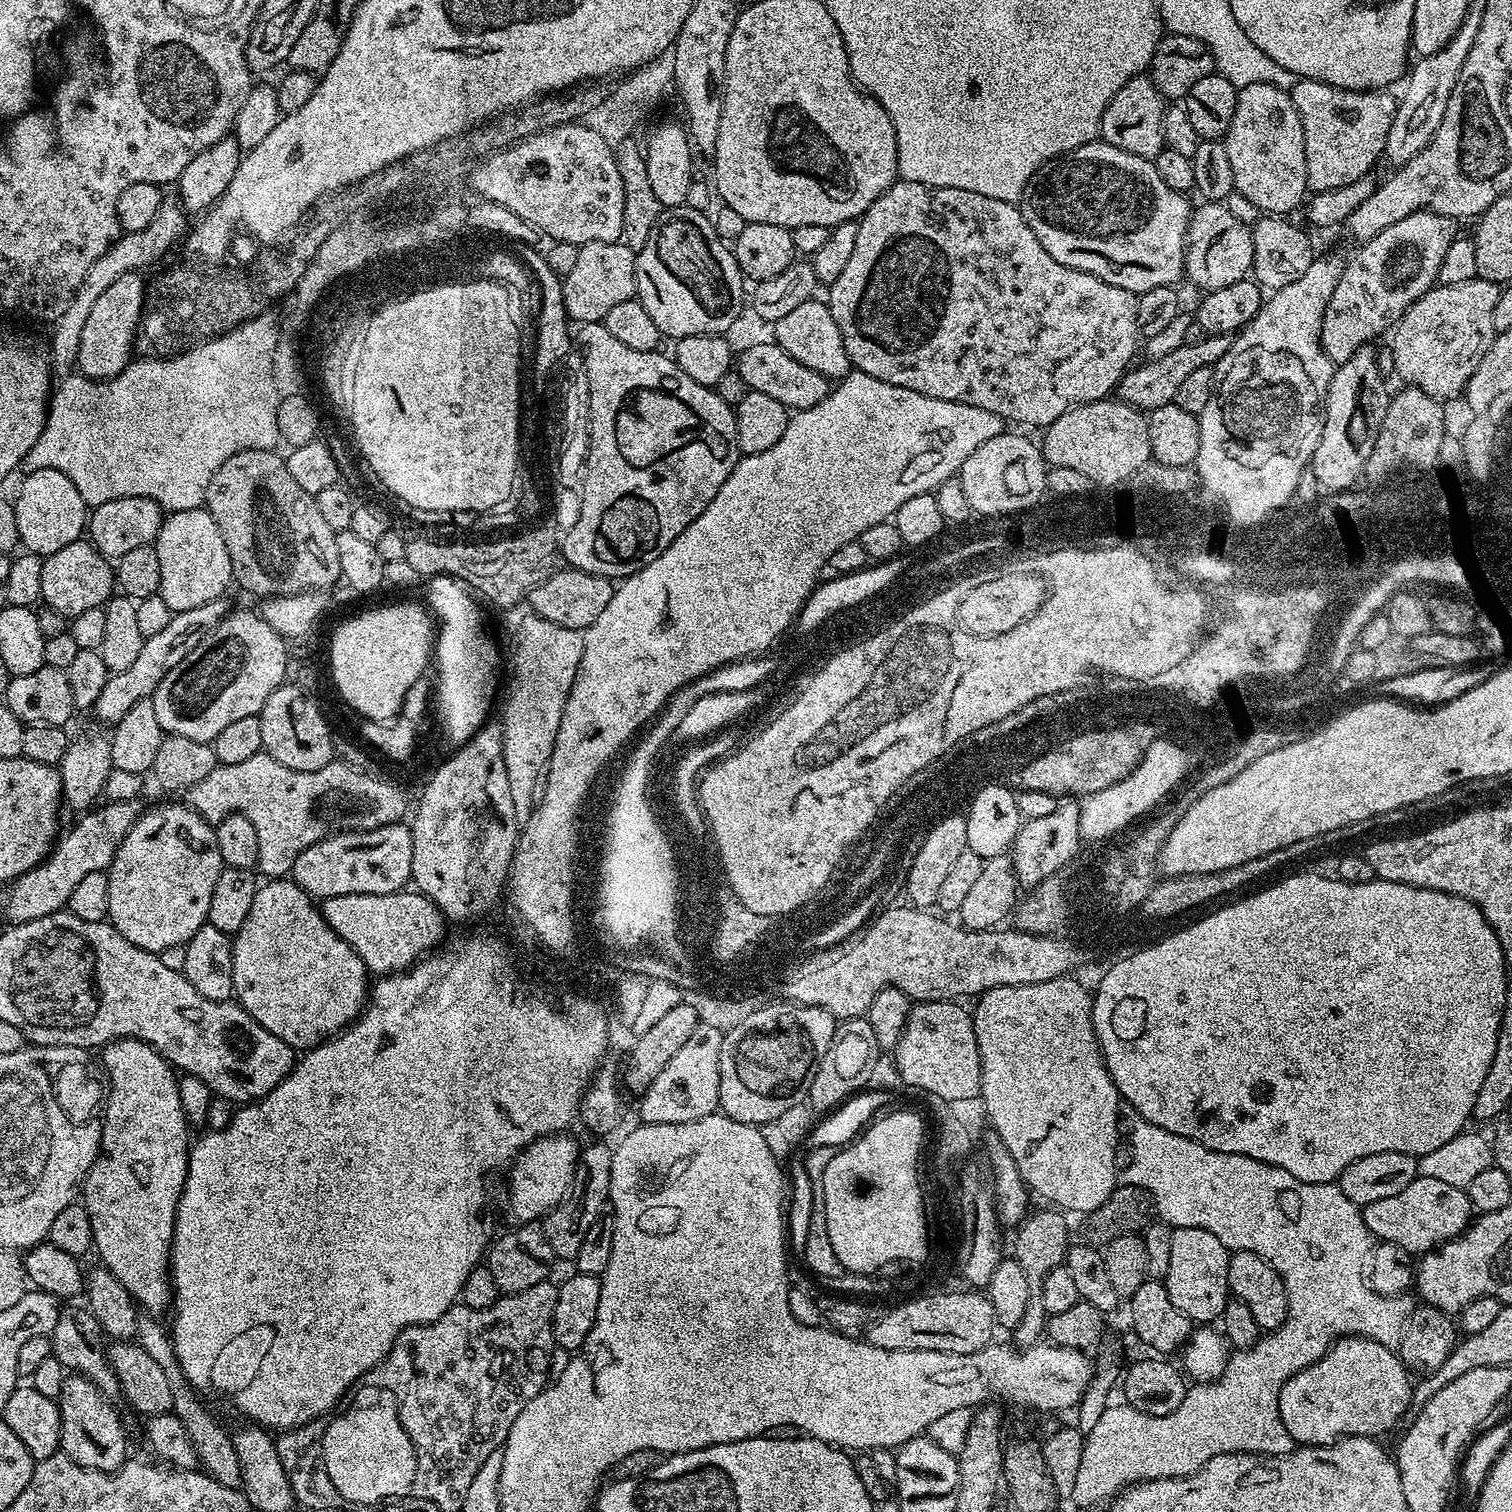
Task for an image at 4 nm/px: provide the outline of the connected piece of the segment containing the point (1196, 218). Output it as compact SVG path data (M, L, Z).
M1204 202L1188 221L1188 243L1184 245L1184 276L1192 279L1205 293L1222 286L1234 286L1252 271L1254 242L1247 223L1230 212L1227 203Z

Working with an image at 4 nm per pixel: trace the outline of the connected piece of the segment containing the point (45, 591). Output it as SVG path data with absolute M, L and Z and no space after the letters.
M81 538L74 541L70 546L62 546L62 550L43 557L43 562L42 594L40 595L40 599L47 607L52 608L58 614L71 618L84 613L85 610L103 608L112 599L114 595L113 565L110 563L108 557L103 556L87 539Z

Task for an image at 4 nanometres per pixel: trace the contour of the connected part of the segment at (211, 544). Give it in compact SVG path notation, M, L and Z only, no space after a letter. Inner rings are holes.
M201 506L194 510L182 510L165 515L164 524L155 538L154 547L158 554L158 567L162 569L162 582L158 595L162 598L162 602L166 602L166 606L170 606L173 614L194 610L194 606L202 606L211 600L221 599L228 584L233 583L230 554L226 554L226 542L222 542L218 522L214 522L207 507Z

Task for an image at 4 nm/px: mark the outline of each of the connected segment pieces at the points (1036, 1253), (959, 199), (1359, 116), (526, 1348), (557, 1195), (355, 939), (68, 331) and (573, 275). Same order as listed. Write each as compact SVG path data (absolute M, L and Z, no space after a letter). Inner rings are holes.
M1048 1210L1052 1212L1036 1212L1024 1217L1016 1232L1016 1252L1014 1258L1022 1266L1026 1274L1026 1282L1030 1290L1030 1302L1026 1302L1026 1314L1022 1314L1022 1322L1018 1322L1014 1329L1015 1343L1020 1346L1031 1346L1041 1343L1048 1323L1048 1311L1042 1306L1042 1290L1044 1280L1050 1274L1050 1270L1061 1267L1065 1263L1070 1239L1068 1240L1068 1224L1065 1213L1060 1210Z
M897 179L890 190L883 192L860 217L854 254L850 257L846 270L842 270L840 277L827 292L828 309L830 314L834 314L834 322L838 322L846 354L852 360L855 371L865 372L870 374L870 378L914 390L930 398L978 406L982 410L990 410L990 414L998 414L1005 422L1021 420L1024 424L1033 424L1037 430L1047 428L1059 416L1066 414L1066 410L1111 397L1117 391L1120 379L1133 363L1132 355L1136 352L1136 340L1140 336L1137 293L1110 282L1102 282L1102 278L1094 274L1062 266L1062 262L1050 258L1015 203L986 198L986 194L974 194L974 190L935 188L922 182L902 179Z
M1297 79L1290 93L1294 110L1302 122L1302 134L1306 146L1306 178L1313 193L1334 190L1338 186L1350 186L1358 178L1369 175L1376 163L1381 163L1386 138L1396 117L1397 97L1388 90L1351 92L1345 88L1335 88L1326 82Z
M551 1279L538 1282L538 1286L530 1286L530 1290L501 1295L494 1306L474 1310L463 1302L457 1302L446 1310L434 1322L429 1324L412 1324L404 1328L396 1339L400 1346L408 1346L410 1356L414 1354L414 1338L424 1338L424 1370L426 1376L438 1376L438 1402L442 1414L442 1436L436 1442L436 1454L448 1472L448 1480L452 1484L452 1494L465 1494L470 1490L470 1482L474 1474L490 1458L490 1454L501 1451L508 1441L510 1426L514 1426L514 1418L522 1414L526 1402L549 1383L548 1367L552 1342L552 1319L554 1318L554 1302L558 1302L558 1287Z
M568 1134L540 1136L521 1150L507 1169L508 1212L516 1222L536 1222L547 1216L552 1208L564 1201L572 1186L576 1164L580 1160L581 1145L576 1145Z
M415 890L329 896L323 901L322 911L329 926L360 955L365 969L377 977L407 972L422 954L431 953L441 943L446 925L438 906Z
M166 200L146 230L127 232L121 235L116 243L108 249L108 252L93 266L90 266L86 278L83 279L81 286L76 291L67 311L62 314L62 317L55 320L52 326L54 330L52 332L52 348L50 347L50 363L57 375L69 375L77 365L78 345L81 342L82 329L86 326L91 307L97 302L99 295L111 283L116 282L122 274L143 271L144 267L160 259L179 239L181 241L188 230L186 219L188 219L187 213L177 201Z
M620 240L586 242L578 247L578 258L570 274L562 277L564 308L577 325L599 324L612 307L636 296L636 253Z

